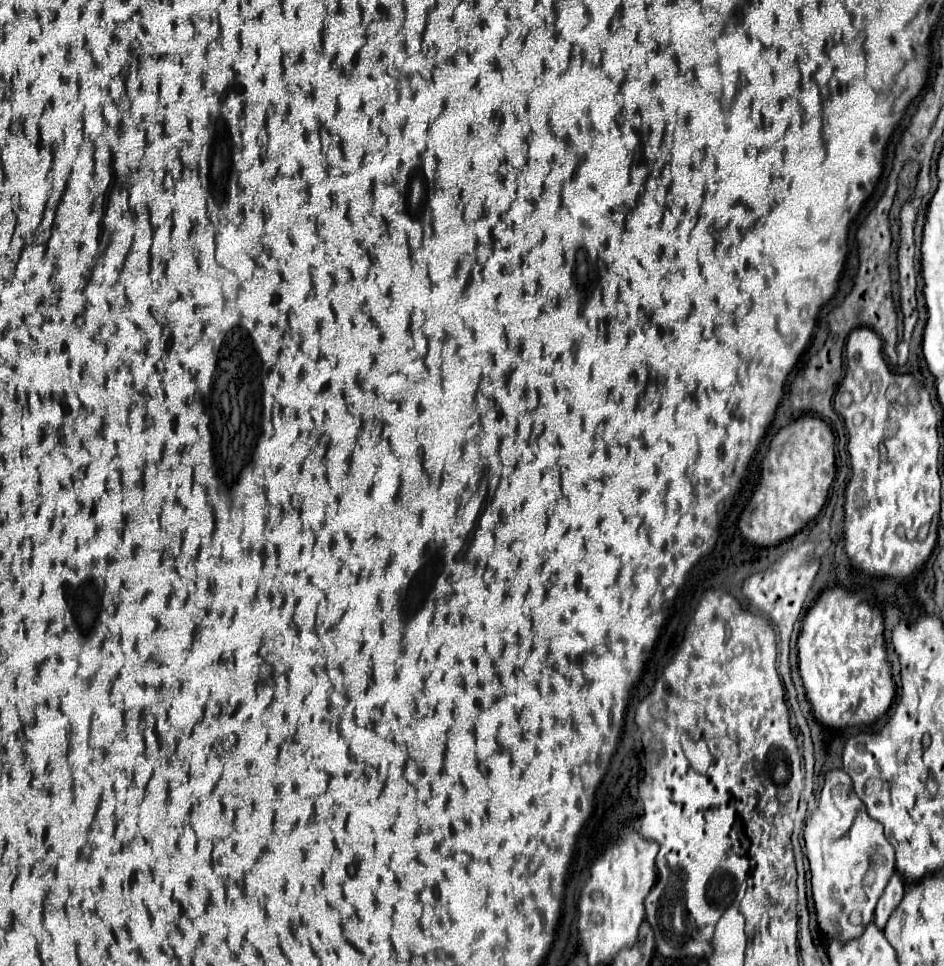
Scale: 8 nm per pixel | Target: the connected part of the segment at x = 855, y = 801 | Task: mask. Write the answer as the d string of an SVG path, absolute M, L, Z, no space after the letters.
M826 773L818 807L806 819L804 841L812 871L812 895L820 929L838 941L858 937L872 921L874 905L894 871L894 849L890 849L890 843L882 833L882 825L870 821L846 773Z

